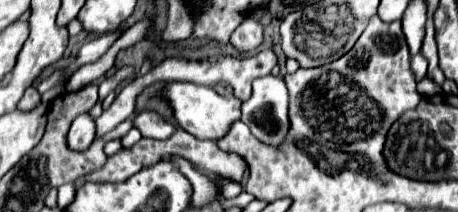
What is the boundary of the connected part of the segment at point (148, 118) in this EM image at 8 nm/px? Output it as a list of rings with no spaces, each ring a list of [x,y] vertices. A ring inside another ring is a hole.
[[[155,111],[135,113],[133,127],[137,127],[141,131],[141,137],[147,139],[169,139],[175,133],[175,127]]]

